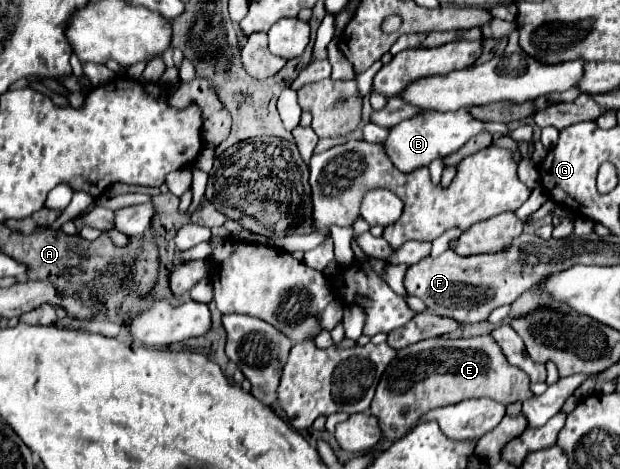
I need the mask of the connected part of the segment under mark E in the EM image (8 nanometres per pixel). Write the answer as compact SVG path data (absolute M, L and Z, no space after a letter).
M491 336L471 338L429 338L397 352L383 378L379 380L369 414L379 420L379 428L387 440L399 440L417 420L439 406L451 406L467 398L493 398L501 404L523 402L531 398L529 378L511 366Z

